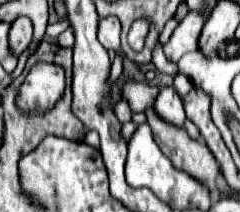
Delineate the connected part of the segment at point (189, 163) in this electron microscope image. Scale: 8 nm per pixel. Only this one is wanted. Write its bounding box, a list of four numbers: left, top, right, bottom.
[146,109,220,195]

